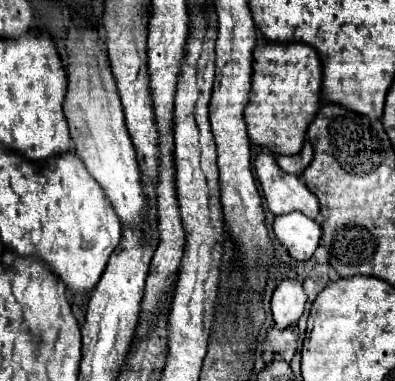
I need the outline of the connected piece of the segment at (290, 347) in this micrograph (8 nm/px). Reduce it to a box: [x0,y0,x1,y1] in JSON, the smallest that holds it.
[266,326,298,362]

